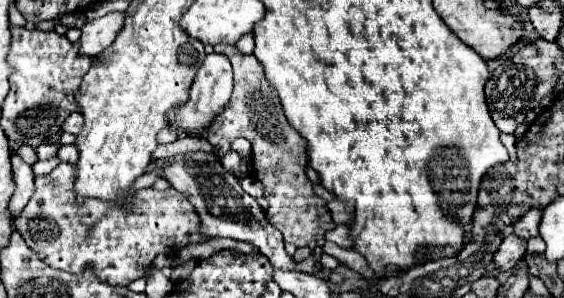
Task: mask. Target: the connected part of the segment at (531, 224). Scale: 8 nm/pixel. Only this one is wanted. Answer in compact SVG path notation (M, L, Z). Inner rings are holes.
M530 209L528 213L524 213L524 217L520 217L520 221L514 221L514 235L522 237L522 239L536 237L540 217L542 217L542 213L538 209Z

